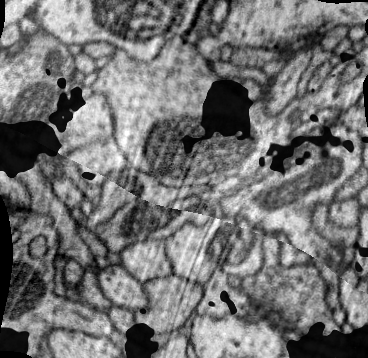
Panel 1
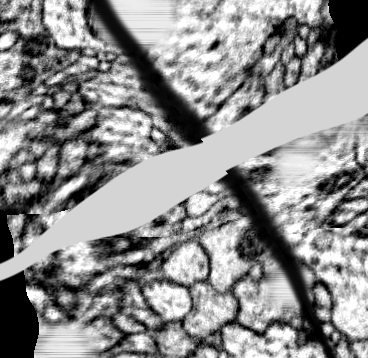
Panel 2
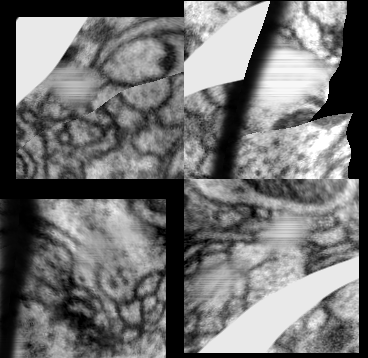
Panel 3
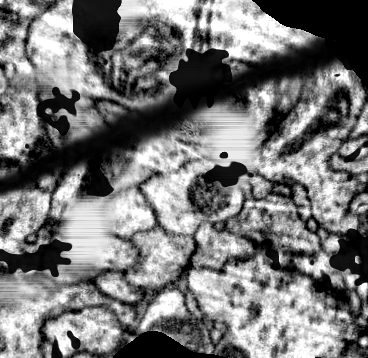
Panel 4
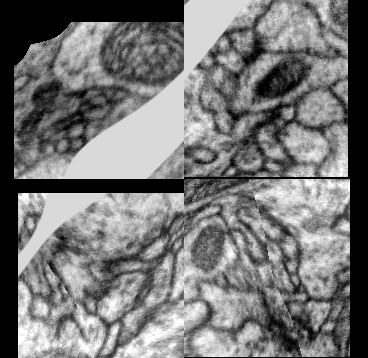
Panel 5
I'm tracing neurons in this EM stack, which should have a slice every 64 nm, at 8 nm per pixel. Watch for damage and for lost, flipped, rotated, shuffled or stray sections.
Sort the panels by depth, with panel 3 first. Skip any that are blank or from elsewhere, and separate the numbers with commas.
3, 2, 5, 4, 1

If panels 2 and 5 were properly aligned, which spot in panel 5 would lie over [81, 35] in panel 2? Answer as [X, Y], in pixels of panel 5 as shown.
[94, 74]

